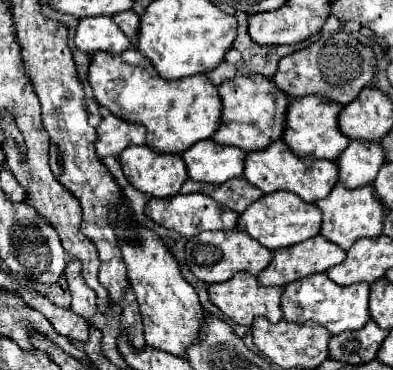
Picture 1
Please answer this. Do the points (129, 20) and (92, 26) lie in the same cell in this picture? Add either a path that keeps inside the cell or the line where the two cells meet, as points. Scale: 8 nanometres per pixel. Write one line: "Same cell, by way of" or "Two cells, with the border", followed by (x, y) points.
Two cells, with the border (112, 17), (116, 25), (128, 36), (133, 46)

